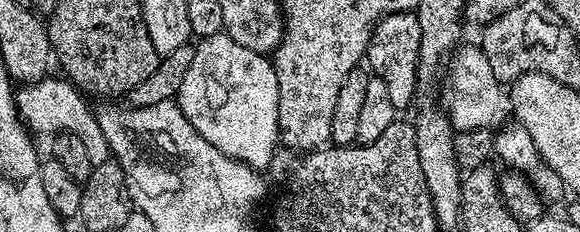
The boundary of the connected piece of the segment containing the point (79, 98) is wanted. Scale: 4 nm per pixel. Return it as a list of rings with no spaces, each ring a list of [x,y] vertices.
[[[47,77],[39,83],[28,83],[19,86],[16,91],[18,113],[22,116],[22,122],[31,132],[49,136],[51,133],[65,133],[74,135],[80,141],[84,141],[84,149],[88,149],[88,157],[92,162],[103,163],[111,158],[108,142],[105,141],[98,124],[97,114],[86,104],[87,96],[79,91],[73,83],[65,78]]]

